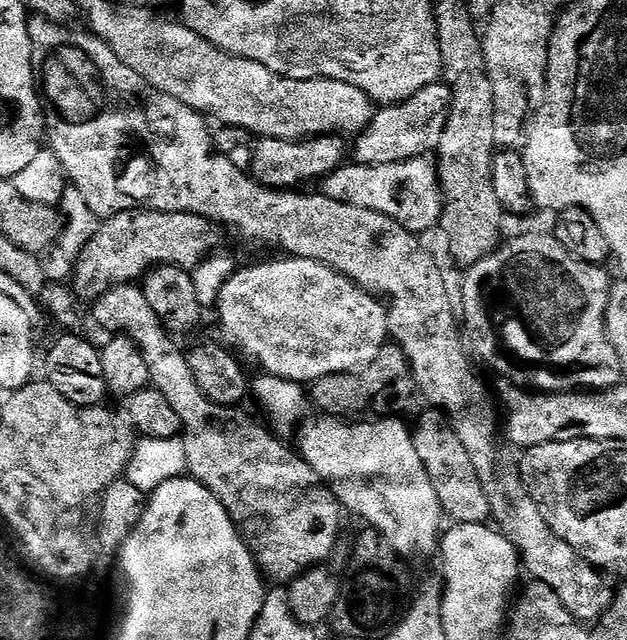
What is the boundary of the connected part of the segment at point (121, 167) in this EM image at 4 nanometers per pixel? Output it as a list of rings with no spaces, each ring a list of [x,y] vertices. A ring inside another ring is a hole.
[[[31,16],[27,32],[30,33],[31,39],[31,67],[37,75],[42,69],[42,58],[64,40],[87,48],[93,57],[90,63],[98,87],[96,109],[80,121],[72,121],[68,117],[64,117],[62,121],[62,111],[56,105],[56,125],[46,128],[47,146],[57,155],[58,161],[64,167],[67,182],[76,187],[78,193],[82,193],[82,198],[86,200],[86,205],[90,205],[92,212],[101,217],[116,215],[120,211],[194,213],[225,228],[233,227],[234,230],[240,231],[242,238],[249,239],[252,243],[281,247],[285,256],[325,263],[368,294],[387,300],[388,333],[391,342],[406,353],[408,363],[412,367],[415,390],[418,395],[420,391],[429,408],[446,416],[452,432],[458,437],[458,441],[462,441],[466,454],[482,481],[488,500],[492,502],[491,518],[499,531],[519,551],[523,570],[528,570],[535,582],[550,585],[555,602],[566,608],[575,619],[599,620],[608,610],[610,602],[610,587],[608,591],[607,585],[604,584],[605,576],[597,568],[591,567],[566,541],[554,535],[550,525],[546,525],[536,502],[528,498],[519,474],[515,470],[500,471],[500,463],[496,460],[497,408],[496,411],[492,408],[491,397],[484,392],[482,384],[476,383],[475,377],[468,369],[458,315],[457,312],[456,315],[452,312],[453,296],[452,299],[448,296],[444,275],[440,272],[435,257],[416,240],[419,238],[402,225],[398,225],[398,221],[365,207],[342,205],[342,201],[334,201],[322,193],[303,195],[305,192],[300,189],[278,191],[263,187],[247,170],[232,165],[227,155],[221,155],[214,150],[214,135],[211,130],[208,132],[209,124],[205,116],[182,105],[182,101],[174,101],[174,97],[154,89],[154,85],[138,77],[134,69],[123,64],[115,56],[114,49],[92,31],[84,27],[72,29],[74,28],[66,28],[63,24],[50,22],[40,16]],[[113,79],[129,79],[132,83],[124,86]]]

